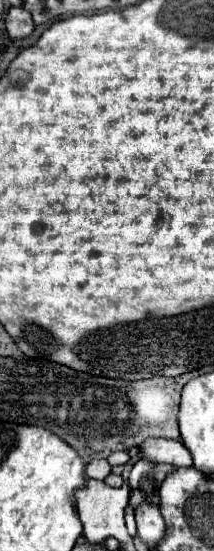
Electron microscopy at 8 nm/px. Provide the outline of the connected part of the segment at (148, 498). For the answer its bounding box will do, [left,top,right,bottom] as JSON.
[129,460,175,506]

